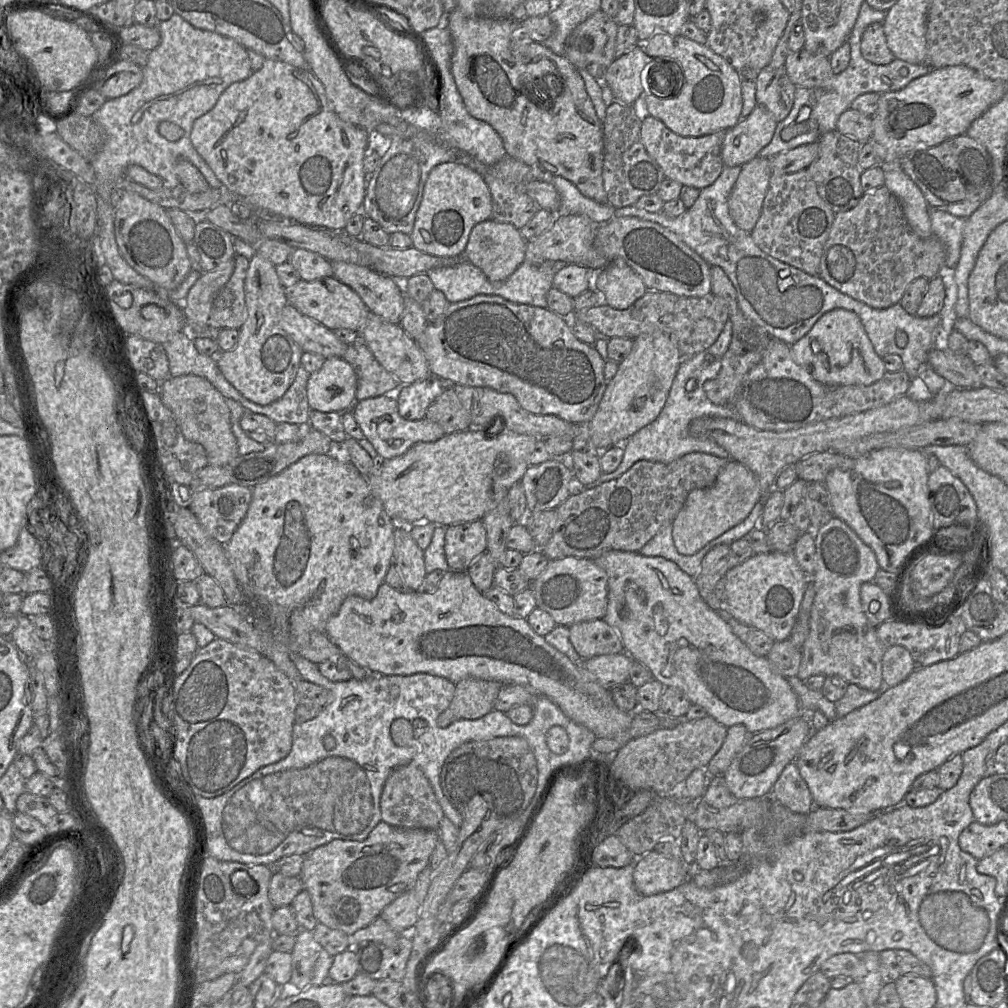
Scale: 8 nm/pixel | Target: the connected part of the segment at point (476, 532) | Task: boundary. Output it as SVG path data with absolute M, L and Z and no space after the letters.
M482 520L446 527L445 556L449 569L466 572L487 551L487 532Z

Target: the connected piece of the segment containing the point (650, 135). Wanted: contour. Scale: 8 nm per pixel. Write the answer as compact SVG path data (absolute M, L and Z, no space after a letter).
M647 115L641 123L641 141L661 168L665 178L699 190L711 185L720 175L724 165L721 147L728 130L717 131L700 137L683 137L672 132L659 119Z

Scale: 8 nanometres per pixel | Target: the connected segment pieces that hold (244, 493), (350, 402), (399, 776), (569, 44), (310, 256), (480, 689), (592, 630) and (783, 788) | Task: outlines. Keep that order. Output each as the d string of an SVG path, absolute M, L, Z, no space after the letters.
M228 484L191 492L189 509L205 531L225 545L245 517L251 499L251 488Z
M327 358L322 368L310 374L307 398L310 409L328 413L352 410L356 402L357 375L344 358Z
M414 764L396 768L387 778L380 799L382 820L395 827L437 830L445 816L434 790Z
M599 10L572 31L565 44L564 57L576 68L592 63L607 68L616 58L618 24Z
M294 248L288 260L301 279L314 281L333 275L332 262L322 255L302 248Z
M467 678L455 685L455 694L449 707L438 717L439 727L446 727L456 720L479 719L491 712L503 684Z
M604 619L580 622L569 628L569 639L584 660L624 651L618 632Z
M795 762L784 768L768 797L798 814L807 815L814 808L810 790Z

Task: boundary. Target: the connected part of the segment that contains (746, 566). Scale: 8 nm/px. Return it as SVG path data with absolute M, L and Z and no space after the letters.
M792 551L754 554L726 572L726 609L738 622L757 628L775 642L782 642L794 628L809 579Z

